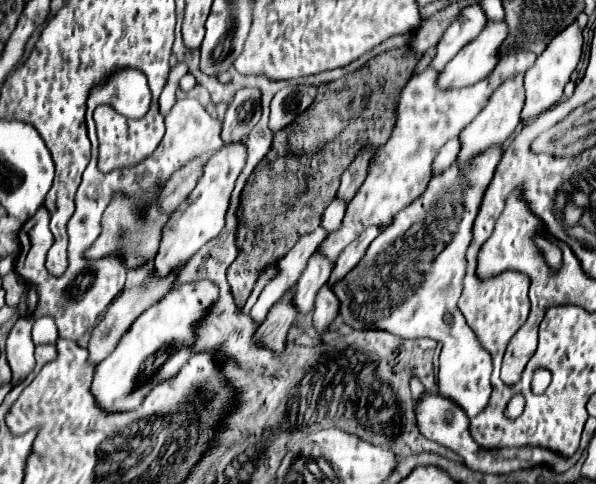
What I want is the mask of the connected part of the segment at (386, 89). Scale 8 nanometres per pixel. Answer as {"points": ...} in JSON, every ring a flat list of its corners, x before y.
{"points":[[400,46,394,50,384,52,378,58,372,58,370,78,344,78,340,82,332,82,334,88,320,90,316,102,284,132,274,136,274,144,284,142,290,150,270,150,266,158,256,166,252,176,248,178,248,184,244,188,244,208,240,210,240,226,238,226,238,248,240,254,236,262,228,268,228,282,232,286,232,292,236,292,236,304,244,306,254,282,262,268,276,264,282,256,290,252,290,248,298,242,300,236,310,234,314,228,320,226,322,212,326,206,336,198,340,176,342,172,352,164,356,152,360,146,370,142,374,148,388,142,392,128,396,124,396,104,400,100,400,88,412,78,416,62,422,58,420,52,412,52,410,46]]}

